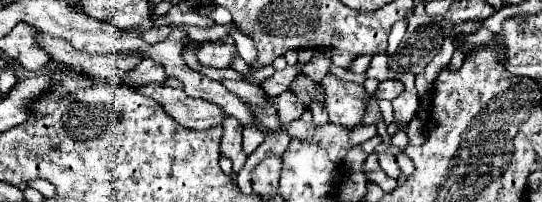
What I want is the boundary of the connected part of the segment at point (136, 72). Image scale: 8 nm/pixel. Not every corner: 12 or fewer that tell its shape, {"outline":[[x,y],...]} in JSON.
{"outline":[[142,59],[122,83],[144,87],[166,79],[162,65]]}

